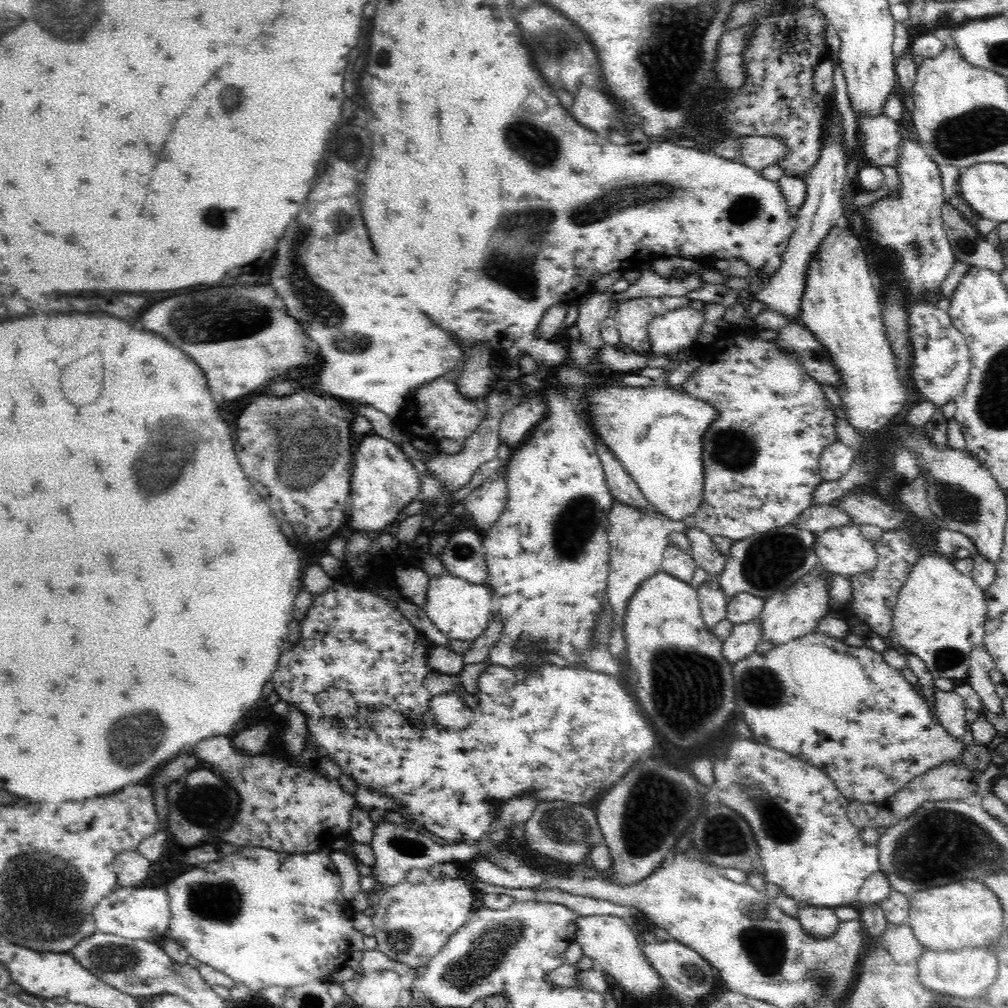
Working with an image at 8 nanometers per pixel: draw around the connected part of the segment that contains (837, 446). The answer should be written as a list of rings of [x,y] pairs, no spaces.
[[[836,442],[828,446],[822,453],[819,460],[819,470],[823,482],[838,480],[850,471],[853,466],[854,455],[852,448]]]

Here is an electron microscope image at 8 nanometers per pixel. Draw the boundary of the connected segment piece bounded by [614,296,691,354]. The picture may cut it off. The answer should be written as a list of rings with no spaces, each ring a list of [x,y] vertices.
[[[640,296],[622,301],[614,317],[620,331],[621,347],[650,354],[650,321],[668,310],[689,307],[690,301],[687,296]]]

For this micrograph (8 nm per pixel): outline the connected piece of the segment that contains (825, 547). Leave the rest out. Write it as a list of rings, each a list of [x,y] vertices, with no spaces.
[[[856,525],[837,526],[816,534],[814,551],[819,556],[821,567],[826,571],[840,574],[843,577],[869,571],[878,564],[874,544],[862,535],[860,527]]]

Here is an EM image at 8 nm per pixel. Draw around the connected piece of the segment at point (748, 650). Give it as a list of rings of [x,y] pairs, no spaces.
[[[761,620],[734,624],[731,633],[723,641],[721,654],[732,665],[755,652],[758,643],[762,642]]]

